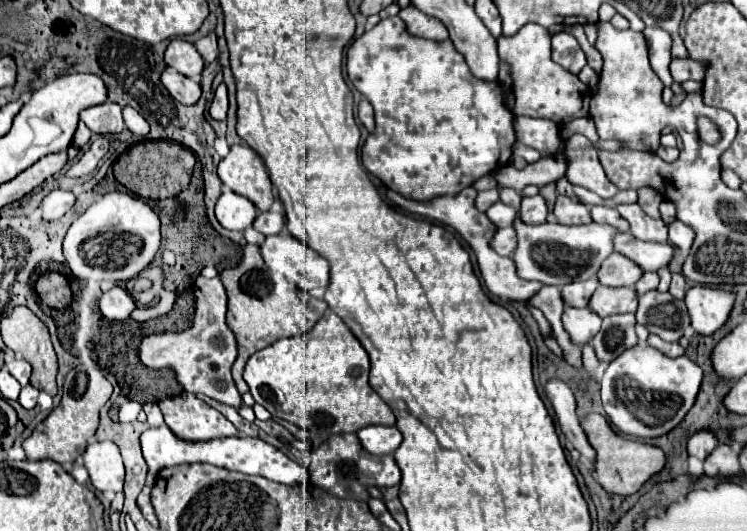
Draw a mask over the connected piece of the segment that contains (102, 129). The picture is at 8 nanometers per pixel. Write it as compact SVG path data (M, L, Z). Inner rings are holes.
M105 101L97 107L87 107L85 111L81 111L81 121L99 135L117 135L125 129L125 121L123 121L123 109L117 103Z

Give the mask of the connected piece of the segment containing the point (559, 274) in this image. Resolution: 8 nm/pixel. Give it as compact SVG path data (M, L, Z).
M517 213L513 221L513 229L517 233L517 247L511 255L511 261L515 263L517 275L527 281L539 281L543 285L567 285L569 281L583 281L595 277L601 261L613 253L613 235L617 233L609 225L559 225L549 223L549 229L543 225L525 225Z

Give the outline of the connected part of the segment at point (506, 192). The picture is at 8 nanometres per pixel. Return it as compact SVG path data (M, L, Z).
M509 187L501 189L501 201L503 201L505 205L513 205L513 207L519 211L519 205L521 205L521 197L519 197L519 193L517 193L515 189L509 189Z

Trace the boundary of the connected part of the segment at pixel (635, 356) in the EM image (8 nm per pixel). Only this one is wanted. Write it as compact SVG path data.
M635 345L615 357L605 369L601 385L603 409L609 421L625 435L653 439L675 429L693 407L703 379L701 367L689 357L667 357L651 345Z

